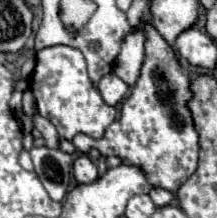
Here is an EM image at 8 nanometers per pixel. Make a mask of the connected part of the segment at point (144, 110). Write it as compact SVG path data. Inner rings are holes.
M147 20L143 24L145 32L145 60L141 66L141 76L131 90L131 96L123 102L119 118L105 130L105 136L93 140L85 134L77 134L71 142L83 154L93 146L103 156L117 156L123 164L137 164L151 186L165 188L177 194L177 188L197 170L199 158L199 136L193 124L193 114L189 112L189 100L193 92L189 88L191 78L181 68L175 50L169 42L155 30Z

